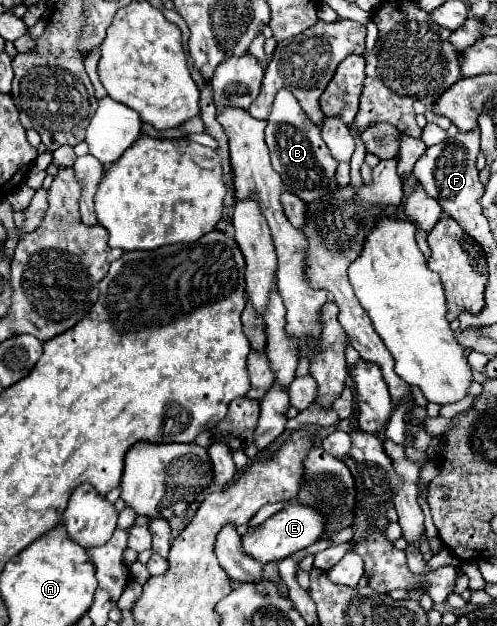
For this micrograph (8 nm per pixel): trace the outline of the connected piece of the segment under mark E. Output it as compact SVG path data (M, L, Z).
M290 501L282 511L266 519L262 525L248 529L246 535L242 537L242 547L248 555L258 559L260 563L270 563L286 559L296 551L310 547L320 537L322 537L322 517L318 517L314 509L306 509L306 505L294 505L294 501Z

